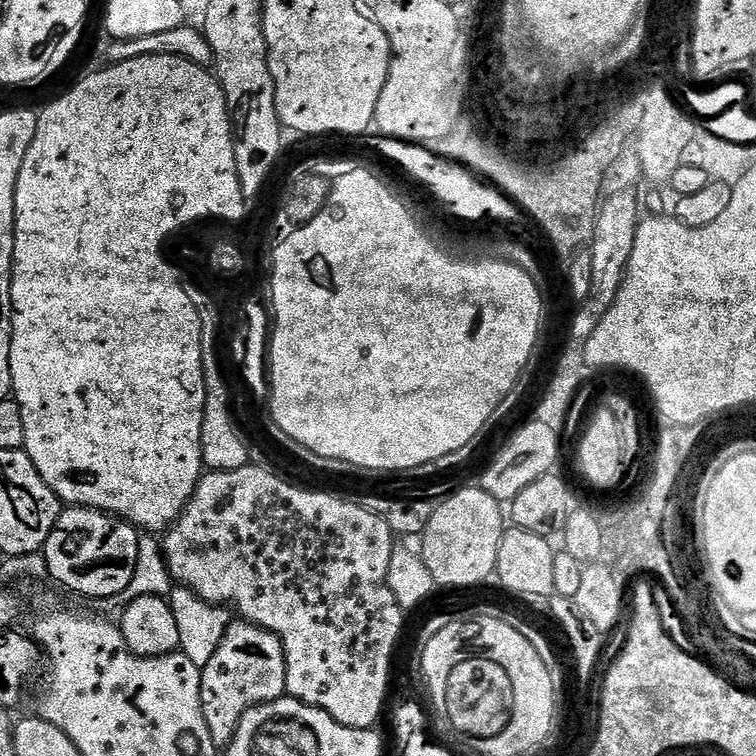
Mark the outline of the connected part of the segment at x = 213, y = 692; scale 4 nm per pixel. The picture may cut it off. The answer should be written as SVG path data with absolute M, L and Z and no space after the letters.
M233 622L222 635L222 642L211 655L210 662L200 669L200 677L202 718L206 718L206 730L210 730L210 738L214 738L217 749L223 750L234 738L238 722L246 710L285 699L288 687L284 647L280 639L265 628L247 622Z

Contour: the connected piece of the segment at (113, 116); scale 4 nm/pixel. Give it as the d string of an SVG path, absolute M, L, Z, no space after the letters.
M154 54L142 58L130 58L130 62L109 64L101 67L100 72L92 72L84 76L69 92L64 92L53 104L48 104L38 116L38 130L34 134L34 142L30 142L30 150L26 150L26 158L22 162L22 170L18 174L16 183L16 237L14 238L14 254L12 255L12 285L10 298L12 299L12 341L10 342L10 374L12 375L12 396L16 405L22 410L22 427L26 430L23 451L27 452L30 462L42 474L42 482L54 490L54 494L65 505L77 508L96 508L99 512L111 512L121 520L127 520L137 530L145 533L163 533L172 527L172 523L180 517L180 512L190 502L194 490L198 486L202 473L205 471L202 458L202 418L206 406L206 378L204 377L204 363L202 362L202 314L196 310L197 301L190 299L182 290L177 280L168 275L168 268L160 264L160 256L156 256L156 244L160 244L160 236L172 228L172 224L180 224L180 220L192 220L192 216L206 216L218 220L243 221L246 211L245 196L236 169L236 141L232 131L232 118L228 115L228 103L224 91L220 89L220 81L205 65L195 64L181 56L167 56Z

